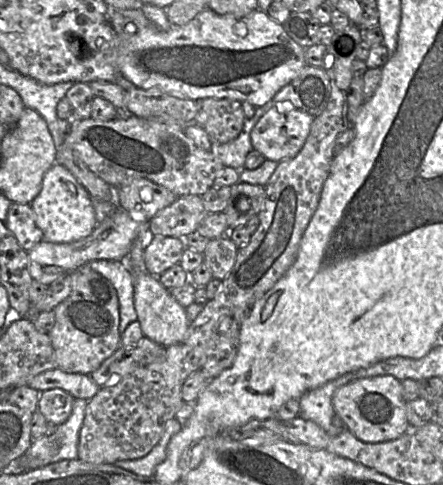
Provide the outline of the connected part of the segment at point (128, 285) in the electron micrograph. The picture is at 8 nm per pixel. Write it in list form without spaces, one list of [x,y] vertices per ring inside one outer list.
[[[94,260],[89,266],[108,279],[114,286],[119,300],[119,333],[122,335],[127,326],[137,320],[134,306],[134,287],[132,270],[124,261]]]

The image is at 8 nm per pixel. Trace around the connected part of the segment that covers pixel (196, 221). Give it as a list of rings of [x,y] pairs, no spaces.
[[[200,196],[178,197],[148,222],[148,236],[162,235],[185,239],[196,231],[207,214]]]

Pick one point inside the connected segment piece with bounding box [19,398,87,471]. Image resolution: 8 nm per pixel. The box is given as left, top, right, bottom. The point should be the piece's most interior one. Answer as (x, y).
(63, 444)

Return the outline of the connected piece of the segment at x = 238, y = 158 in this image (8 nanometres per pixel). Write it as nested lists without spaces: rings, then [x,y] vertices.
[[[270,101],[263,106],[256,107],[254,116],[246,118],[242,132],[233,141],[228,143],[211,142],[212,153],[224,167],[232,167],[239,171],[244,169],[246,157],[253,150],[250,139],[251,131],[258,120],[274,105],[274,101]]]

